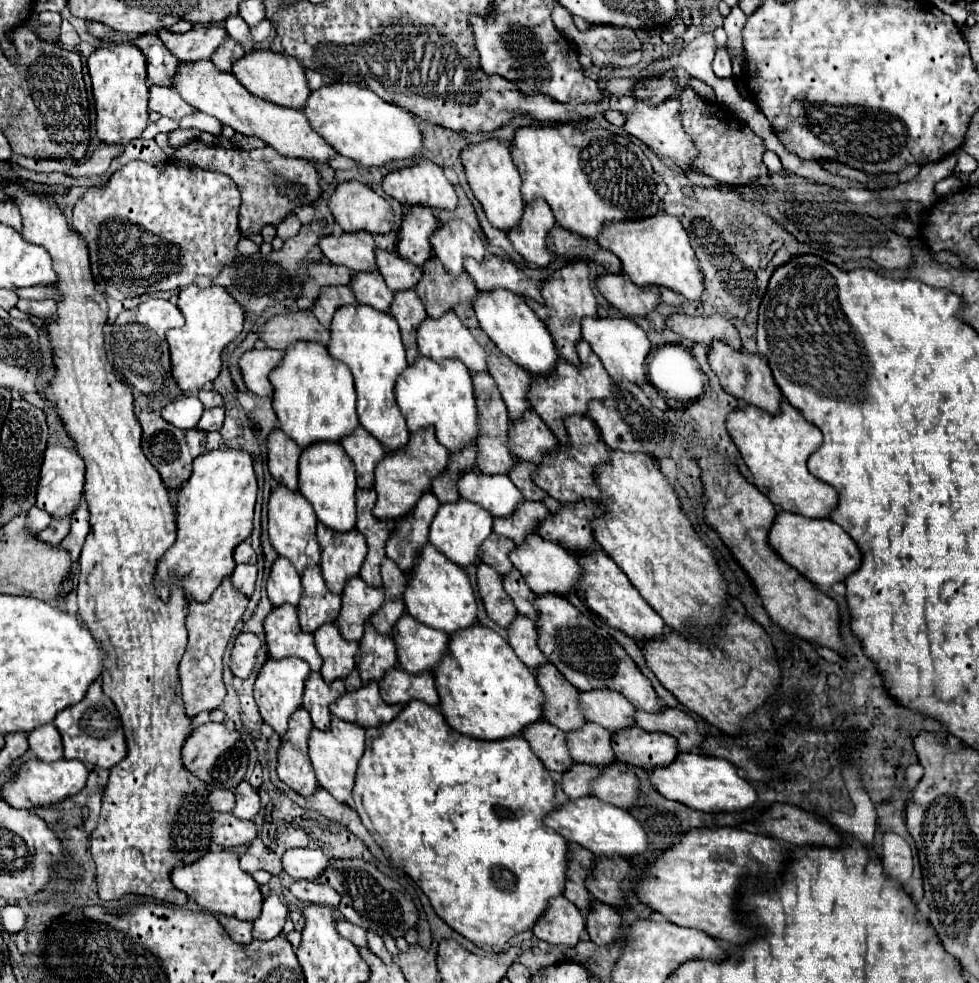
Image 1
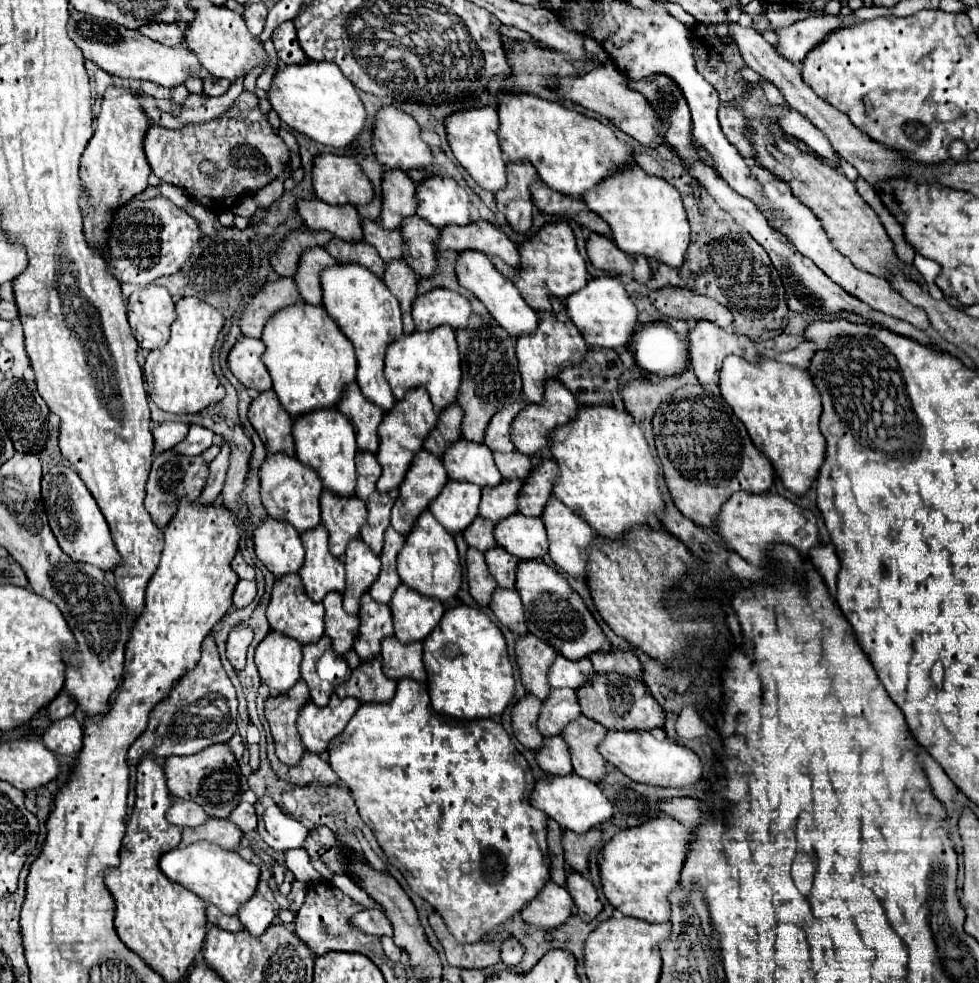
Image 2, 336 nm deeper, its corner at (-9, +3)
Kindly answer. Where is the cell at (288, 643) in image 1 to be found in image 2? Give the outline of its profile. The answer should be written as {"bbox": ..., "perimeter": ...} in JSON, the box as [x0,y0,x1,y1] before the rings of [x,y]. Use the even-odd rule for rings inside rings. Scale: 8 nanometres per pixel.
{"bbox":[266,573,324,645],"perimeter":[[[298,573],[280,577],[274,583],[272,597],[270,597],[270,603],[266,609],[266,617],[274,631],[288,635],[288,637],[300,641],[302,645],[316,643],[324,635],[324,607],[322,607],[322,603],[314,603],[308,599]]]}

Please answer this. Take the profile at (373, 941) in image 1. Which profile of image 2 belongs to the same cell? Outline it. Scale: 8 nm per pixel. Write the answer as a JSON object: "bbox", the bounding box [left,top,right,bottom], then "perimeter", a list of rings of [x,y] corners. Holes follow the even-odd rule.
{"bbox":[382,937,402,961],"perimeter":[[[382,937],[382,947],[384,947],[384,953],[388,955],[390,961],[400,961],[402,949],[392,941],[392,937]]]}

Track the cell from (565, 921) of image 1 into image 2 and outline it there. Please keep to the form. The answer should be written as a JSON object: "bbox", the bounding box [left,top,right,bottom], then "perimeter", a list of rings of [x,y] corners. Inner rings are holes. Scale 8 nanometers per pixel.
{"bbox":[520,881,574,929],"perimeter":[[[548,881],[538,897],[532,899],[520,915],[526,923],[534,927],[556,929],[574,915],[574,901],[564,887]]]}

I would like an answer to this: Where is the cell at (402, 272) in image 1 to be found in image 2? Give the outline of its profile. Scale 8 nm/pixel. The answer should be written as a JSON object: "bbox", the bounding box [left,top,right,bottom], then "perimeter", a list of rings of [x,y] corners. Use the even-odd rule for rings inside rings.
{"bbox":[364,221,402,263],"perimeter":[[[364,221],[364,241],[376,247],[380,257],[390,263],[402,259],[402,235],[400,231],[388,231],[378,221]]]}

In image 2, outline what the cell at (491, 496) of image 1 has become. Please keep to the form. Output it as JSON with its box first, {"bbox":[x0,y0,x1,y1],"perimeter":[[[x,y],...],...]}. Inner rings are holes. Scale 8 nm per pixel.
{"bbox":[442,439,502,487],"perimeter":[[[466,439],[456,441],[454,445],[448,445],[442,463],[452,481],[468,481],[480,487],[496,487],[502,481],[492,451],[486,445]]]}

